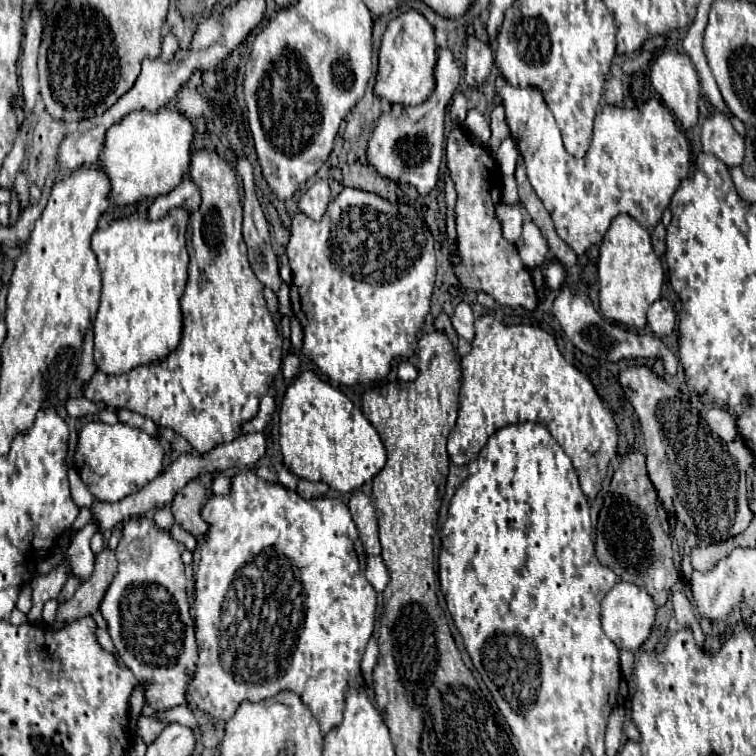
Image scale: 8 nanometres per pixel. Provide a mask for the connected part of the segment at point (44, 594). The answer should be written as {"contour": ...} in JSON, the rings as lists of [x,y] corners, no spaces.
{"contour":[[[61,561],[61,565],[57,565],[47,577],[41,577],[41,575],[35,575],[31,579],[31,587],[33,587],[33,607],[31,611],[27,613],[27,619],[29,623],[35,623],[35,625],[41,625],[43,623],[43,617],[41,617],[41,609],[43,609],[43,603],[47,599],[57,599],[65,581],[71,577],[71,567],[67,561]]]}

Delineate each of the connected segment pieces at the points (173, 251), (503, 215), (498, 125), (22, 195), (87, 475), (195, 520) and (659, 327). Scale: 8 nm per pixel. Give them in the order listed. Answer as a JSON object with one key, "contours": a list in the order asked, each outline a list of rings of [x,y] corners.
{"contours":[[[[183,207],[171,209],[165,217],[153,221],[143,215],[129,215],[115,219],[109,227],[97,229],[91,237],[91,249],[97,255],[103,289],[101,305],[93,323],[95,333],[95,365],[107,375],[121,375],[137,365],[163,359],[181,341],[181,309],[179,299],[187,283],[187,245],[185,233],[189,225],[189,211]]],[[[499,205],[497,209],[497,221],[501,223],[503,237],[509,243],[517,243],[521,237],[521,223],[523,223],[523,213],[519,207],[509,207],[509,205]]],[[[495,107],[491,113],[491,141],[489,141],[489,151],[491,155],[497,153],[499,143],[509,135],[509,125],[505,121],[505,111],[503,107]]],[[[25,173],[17,175],[17,179],[15,179],[15,191],[17,191],[21,207],[27,209],[31,203],[29,203],[29,181],[25,179]]],[[[87,423],[79,433],[79,443],[75,449],[75,461],[81,467],[81,477],[89,491],[95,495],[95,499],[109,503],[135,495],[139,489],[159,477],[163,471],[163,457],[165,451],[159,437],[151,437],[143,429],[129,427],[125,423]]],[[[191,481],[175,493],[175,499],[171,503],[171,513],[175,517],[175,523],[179,523],[185,531],[201,537],[207,531],[205,521],[201,519],[203,499],[205,499],[203,485],[199,481]]],[[[659,299],[649,307],[647,325],[661,339],[665,339],[667,335],[673,333],[673,329],[675,329],[675,311],[669,305],[667,299]]]]}

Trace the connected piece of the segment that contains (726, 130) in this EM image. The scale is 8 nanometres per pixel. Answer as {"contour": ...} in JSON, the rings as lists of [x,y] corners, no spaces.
{"contour":[[[715,111],[703,123],[701,145],[705,153],[715,155],[729,167],[743,163],[743,155],[745,155],[743,137],[735,131],[731,119],[721,111]]]}

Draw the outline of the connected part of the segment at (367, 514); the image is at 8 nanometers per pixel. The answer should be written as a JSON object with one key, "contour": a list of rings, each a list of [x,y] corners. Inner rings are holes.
{"contour":[[[355,491],[349,499],[349,511],[357,525],[359,539],[363,541],[363,547],[368,556],[377,556],[381,553],[379,537],[377,537],[377,513],[371,497],[367,497],[363,491]]]}

